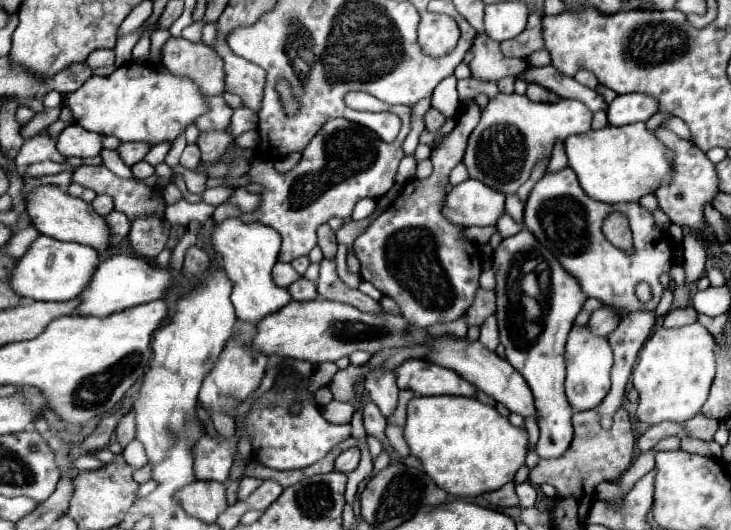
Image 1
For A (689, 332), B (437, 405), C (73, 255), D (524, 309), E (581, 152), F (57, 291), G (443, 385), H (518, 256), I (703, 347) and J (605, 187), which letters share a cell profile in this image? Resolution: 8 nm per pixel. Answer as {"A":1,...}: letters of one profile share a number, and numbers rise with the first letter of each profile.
{"A":1,"B":2,"C":3,"D":4,"E":5,"F":3,"G":6,"H":4,"I":1,"J":5}

